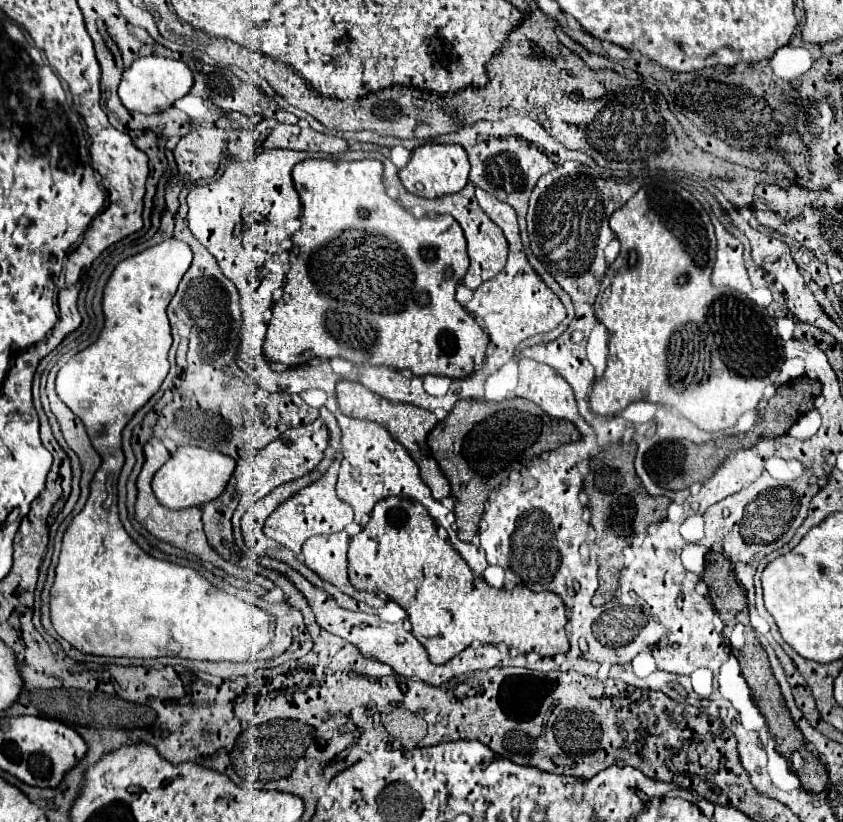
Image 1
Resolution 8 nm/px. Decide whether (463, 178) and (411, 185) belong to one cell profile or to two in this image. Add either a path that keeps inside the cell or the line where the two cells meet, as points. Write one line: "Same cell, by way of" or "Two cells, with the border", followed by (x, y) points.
Same cell, by way of (449, 189), (438, 175), (413, 180)

